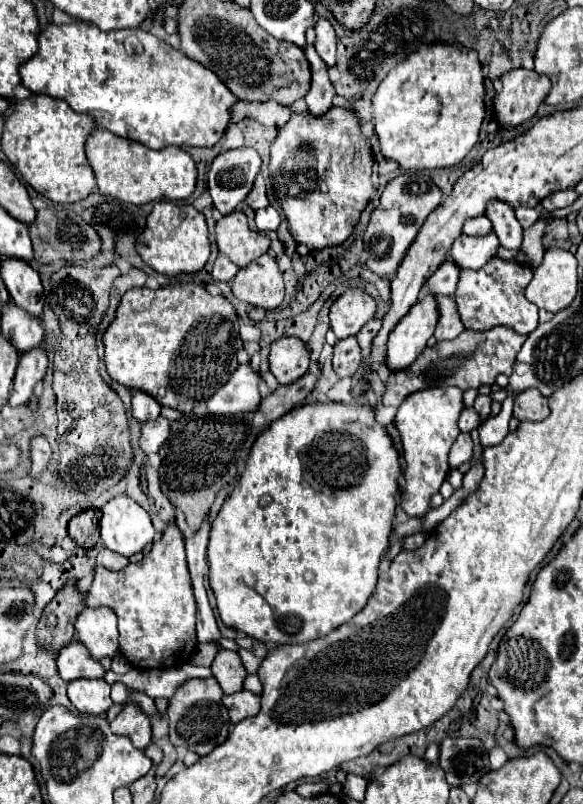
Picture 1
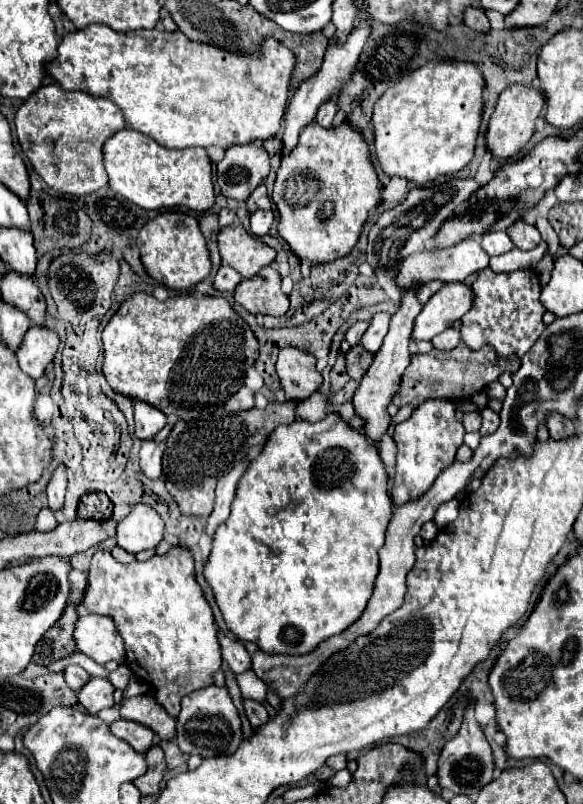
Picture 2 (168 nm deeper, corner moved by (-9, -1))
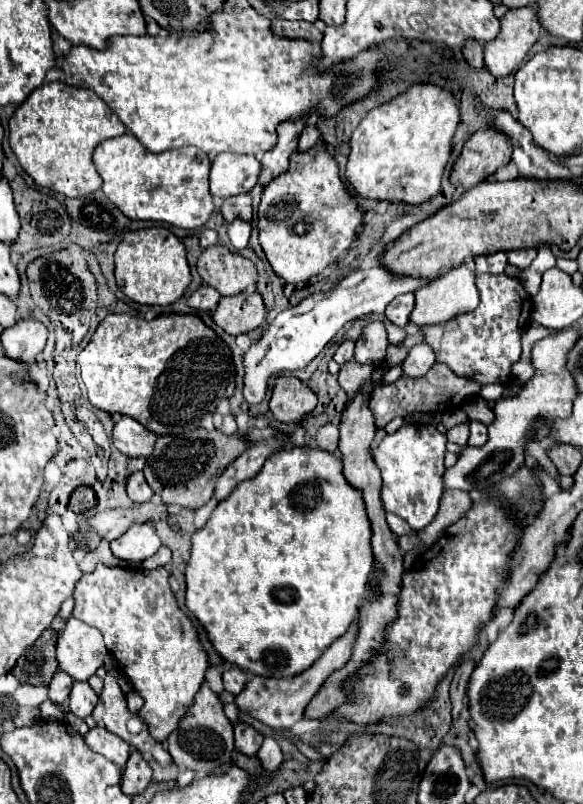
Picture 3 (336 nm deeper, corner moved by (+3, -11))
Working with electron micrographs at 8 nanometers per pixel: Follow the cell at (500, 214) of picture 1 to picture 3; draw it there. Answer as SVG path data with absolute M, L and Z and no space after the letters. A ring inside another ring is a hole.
M522 248L522 250L512 250L512 252L506 252L508 256L508 262L520 270L528 268L532 264L532 260L536 258L536 248Z

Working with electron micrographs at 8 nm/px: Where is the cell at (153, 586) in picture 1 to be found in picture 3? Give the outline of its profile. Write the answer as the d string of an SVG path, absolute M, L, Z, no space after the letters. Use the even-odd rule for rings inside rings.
M98 564L94 572L84 574L76 584L76 606L72 612L72 616L102 632L106 648L122 664L120 670L142 696L144 706L138 710L138 716L148 724L150 736L158 742L164 742L178 728L210 666L194 624L176 604L168 578L166 568L148 572Z

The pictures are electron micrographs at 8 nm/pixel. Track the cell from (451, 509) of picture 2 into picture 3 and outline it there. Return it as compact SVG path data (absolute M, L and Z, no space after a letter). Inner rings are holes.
M404 424L398 432L386 434L384 440L372 450L372 458L382 472L380 494L384 510L404 518L416 532L426 528L438 512L438 500L444 492L446 442L446 436L434 426Z

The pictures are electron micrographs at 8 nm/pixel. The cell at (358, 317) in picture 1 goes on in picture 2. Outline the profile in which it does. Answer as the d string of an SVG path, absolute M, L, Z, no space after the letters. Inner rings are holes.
M356 322L356 324L352 324L352 326L348 328L348 332L346 332L346 340L348 340L348 344L350 344L350 346L358 344L366 328L368 328L368 322Z

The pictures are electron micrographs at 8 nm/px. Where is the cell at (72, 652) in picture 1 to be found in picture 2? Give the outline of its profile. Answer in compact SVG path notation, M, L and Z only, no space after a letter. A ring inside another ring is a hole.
M66 666L66 670L64 670L64 680L66 680L66 684L68 684L74 692L78 692L78 690L90 680L90 674L88 674L84 668L80 668L80 666Z

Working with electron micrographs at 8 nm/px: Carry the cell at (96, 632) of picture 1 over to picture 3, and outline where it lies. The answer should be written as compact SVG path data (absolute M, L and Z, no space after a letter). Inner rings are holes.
M78 618L66 622L64 632L56 642L58 670L70 674L74 680L88 680L108 656L102 634Z

